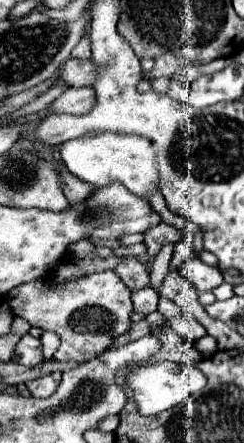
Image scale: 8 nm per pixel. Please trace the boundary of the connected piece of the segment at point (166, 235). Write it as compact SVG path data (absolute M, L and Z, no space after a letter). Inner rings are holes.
M160 223L152 229L148 229L144 233L144 243L148 247L148 259L152 261L156 257L156 253L164 247L164 245L174 245L178 243L180 239L184 239L184 233L172 225L166 225L166 223Z

